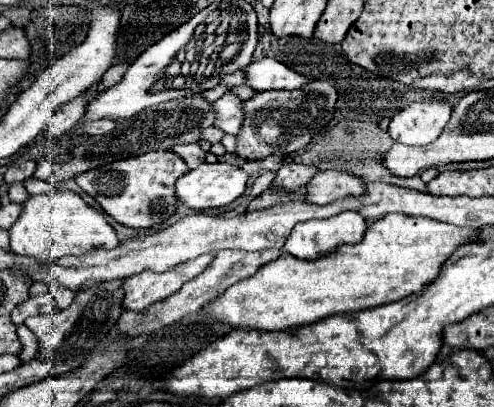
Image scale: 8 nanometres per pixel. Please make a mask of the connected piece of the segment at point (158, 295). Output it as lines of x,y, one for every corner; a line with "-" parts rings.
201,255
197,259
191,259
187,263
179,263
179,267
173,267
171,271
155,273
155,271
143,271
139,275
133,275
123,281
123,309
125,311
143,311
151,303
157,303
161,299
167,299
175,291
183,287
183,283
191,281
193,277
201,275
213,255

